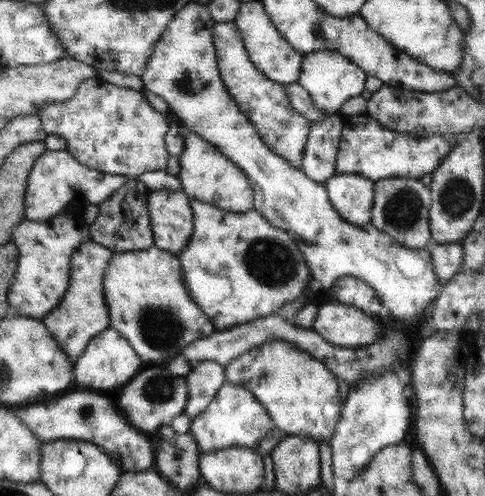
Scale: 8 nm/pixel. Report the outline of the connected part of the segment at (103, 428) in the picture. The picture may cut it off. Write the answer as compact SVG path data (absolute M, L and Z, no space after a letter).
M88 389L86 392L58 396L54 400L43 400L34 406L22 408L20 412L16 412L16 416L42 443L59 439L90 442L96 444L108 458L118 462L124 473L153 468L155 454L152 451L150 436L140 433L128 423L117 407L115 398L100 396L96 392L98 391Z

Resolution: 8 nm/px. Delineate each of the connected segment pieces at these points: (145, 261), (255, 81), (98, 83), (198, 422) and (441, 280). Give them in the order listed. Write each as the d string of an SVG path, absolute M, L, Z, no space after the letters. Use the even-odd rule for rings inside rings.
M156 245L113 253L104 271L103 292L110 327L130 343L144 365L164 365L190 343L217 330L185 288L177 255Z
M233 21L215 22L212 27L212 36L222 83L240 108L240 112L252 122L262 142L270 150L288 160L294 167L302 168L302 155L304 155L306 137L310 130L309 120L290 104L284 85L266 78L250 62L240 30Z
M96 76L82 82L72 98L64 102L44 103L37 115L40 117L44 132L64 138L66 151L88 168L132 179L145 172L166 170L170 155L165 145L168 120L150 106L143 92L115 86Z
M228 380L220 387L206 409L191 420L189 435L194 438L201 453L244 446L261 457L268 456L276 448L276 444L287 436L272 423L267 410L254 399L251 392Z
M460 242L432 243L429 247L438 285L444 285L464 266L464 248Z

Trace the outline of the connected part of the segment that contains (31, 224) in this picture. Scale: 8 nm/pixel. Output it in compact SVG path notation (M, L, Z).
M58 213L46 221L20 221L12 231L12 242L18 250L18 266L8 291L13 314L32 319L43 318L62 300L69 286L70 259L78 245L91 239L89 225L80 213Z

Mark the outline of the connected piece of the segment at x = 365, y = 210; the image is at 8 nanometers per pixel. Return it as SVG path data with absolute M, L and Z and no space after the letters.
M335 174L327 183L334 210L348 224L364 228L371 224L374 182L360 174Z

